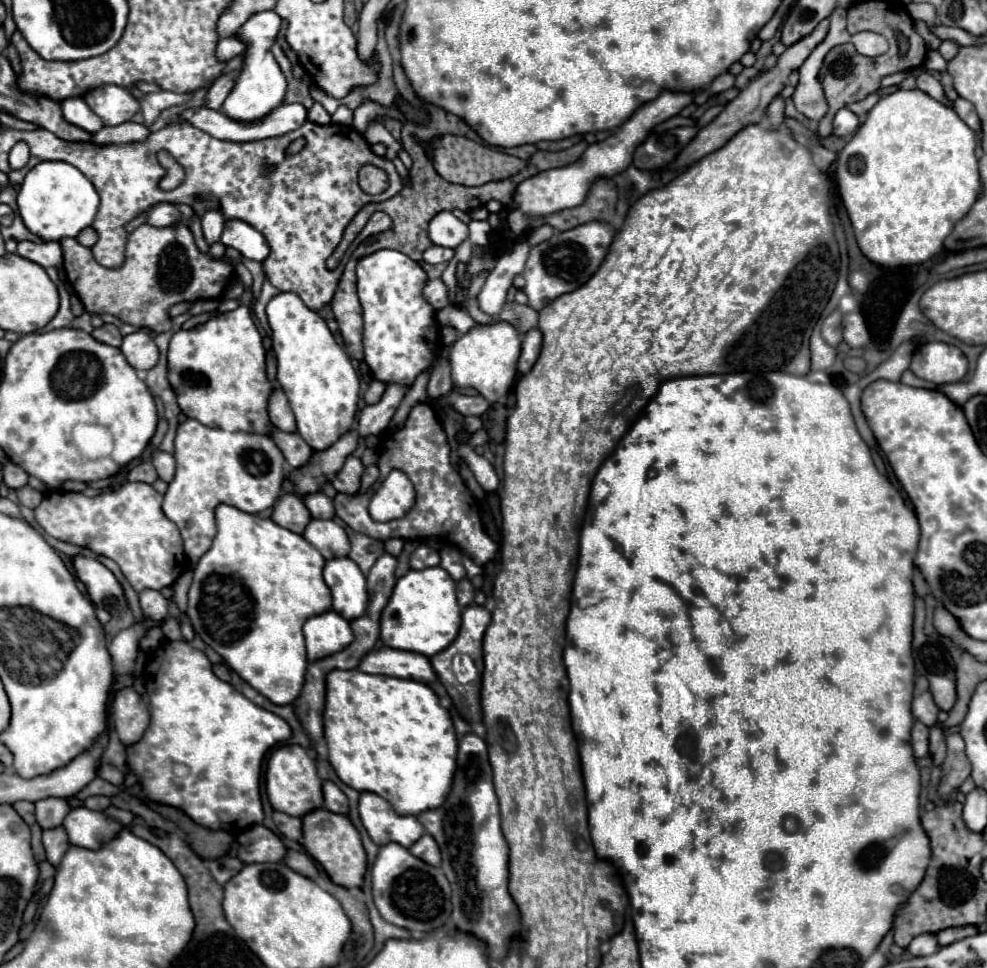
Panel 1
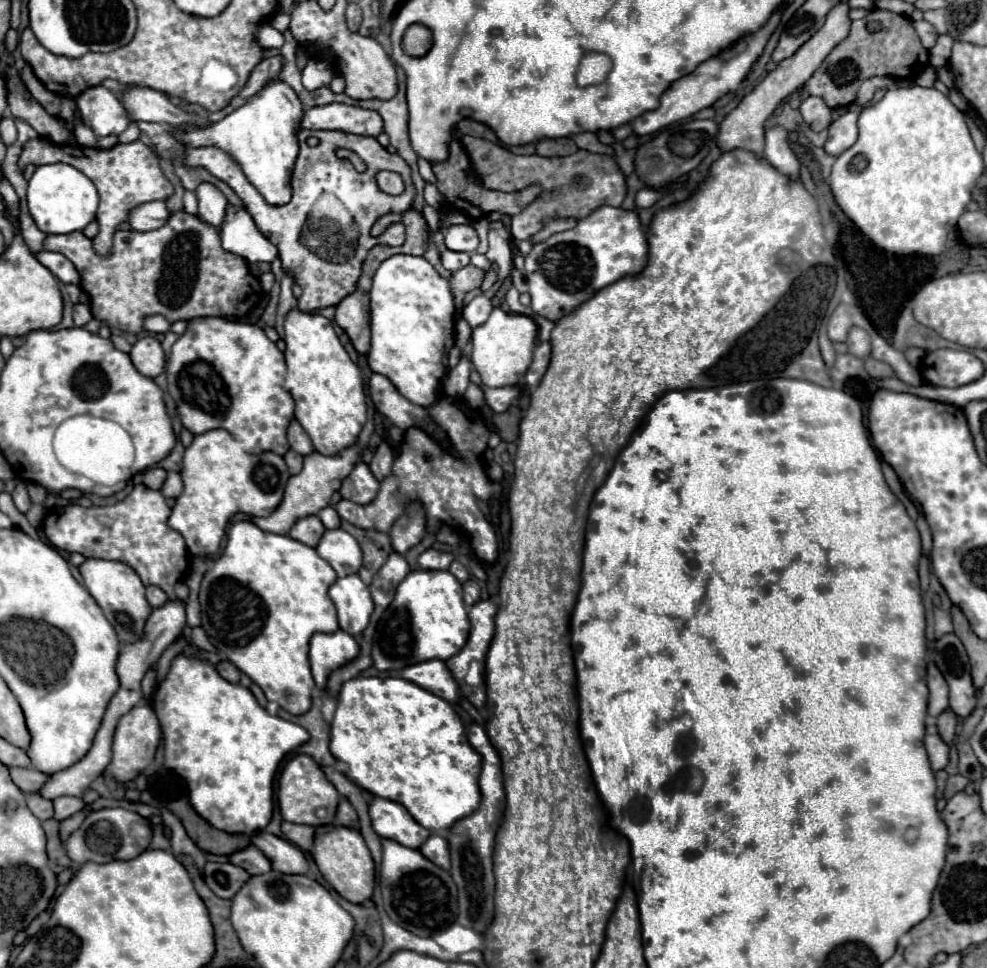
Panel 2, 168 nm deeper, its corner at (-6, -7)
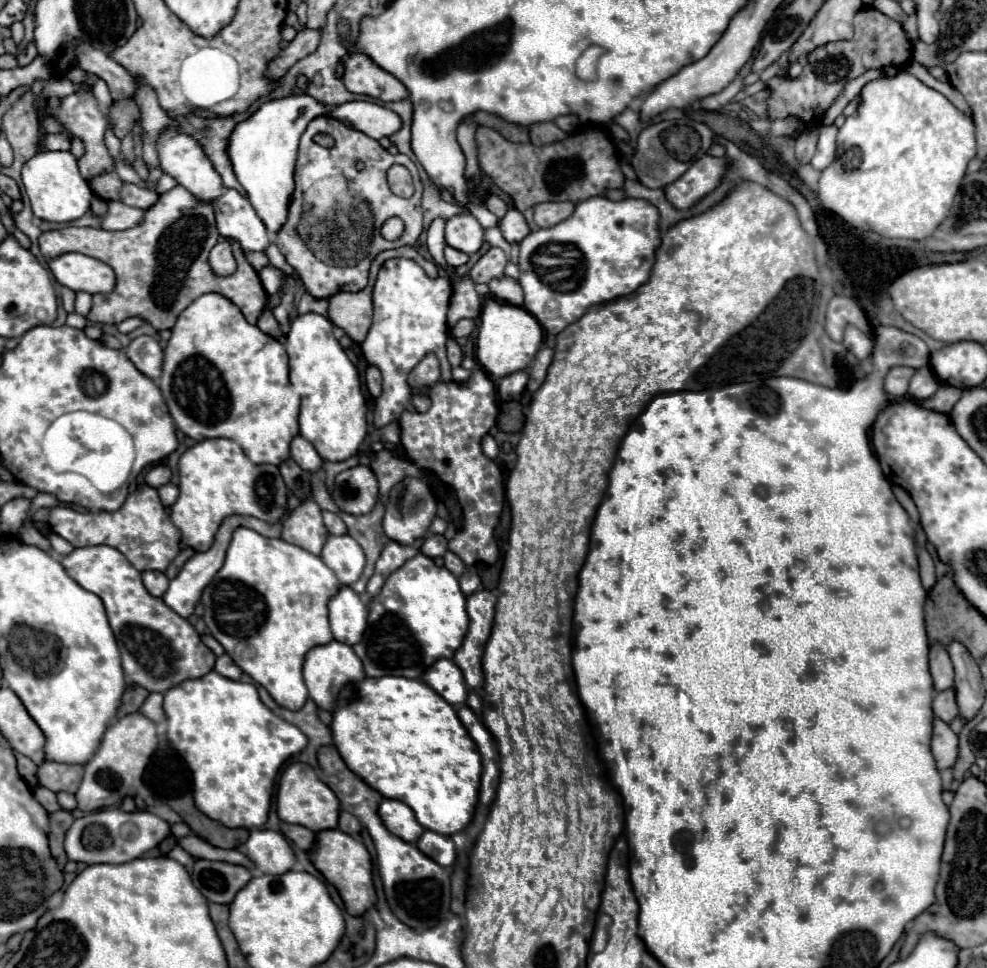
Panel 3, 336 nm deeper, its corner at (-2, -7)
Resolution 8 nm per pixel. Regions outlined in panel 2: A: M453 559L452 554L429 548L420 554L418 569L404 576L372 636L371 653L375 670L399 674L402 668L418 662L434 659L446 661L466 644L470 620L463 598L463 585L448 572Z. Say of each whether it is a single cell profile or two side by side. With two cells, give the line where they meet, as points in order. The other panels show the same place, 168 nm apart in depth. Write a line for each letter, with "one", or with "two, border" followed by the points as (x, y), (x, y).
A: two, border (418, 569), (433, 570), (447, 570)

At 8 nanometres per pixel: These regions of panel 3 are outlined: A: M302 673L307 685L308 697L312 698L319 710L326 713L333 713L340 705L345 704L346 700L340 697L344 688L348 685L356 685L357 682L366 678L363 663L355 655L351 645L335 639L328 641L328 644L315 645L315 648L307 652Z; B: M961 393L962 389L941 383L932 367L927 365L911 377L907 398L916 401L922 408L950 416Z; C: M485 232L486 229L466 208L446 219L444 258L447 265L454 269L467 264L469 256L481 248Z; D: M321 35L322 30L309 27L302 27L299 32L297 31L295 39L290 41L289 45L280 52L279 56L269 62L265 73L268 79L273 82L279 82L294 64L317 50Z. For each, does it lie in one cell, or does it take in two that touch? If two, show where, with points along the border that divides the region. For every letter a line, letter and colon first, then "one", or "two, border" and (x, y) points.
A: one
B: two, border (942, 383), (932, 396), (917, 402)
C: two, border (446, 245), (448, 244), (469, 255)
D: one

